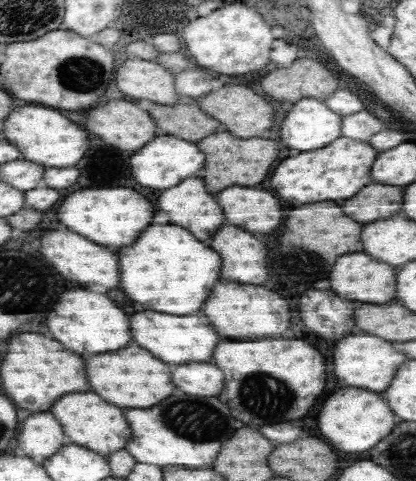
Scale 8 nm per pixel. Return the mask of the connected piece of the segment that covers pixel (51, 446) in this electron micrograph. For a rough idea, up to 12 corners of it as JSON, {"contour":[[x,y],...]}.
{"contour":[[49,412],[25,418],[17,440],[41,464],[71,444]]}

